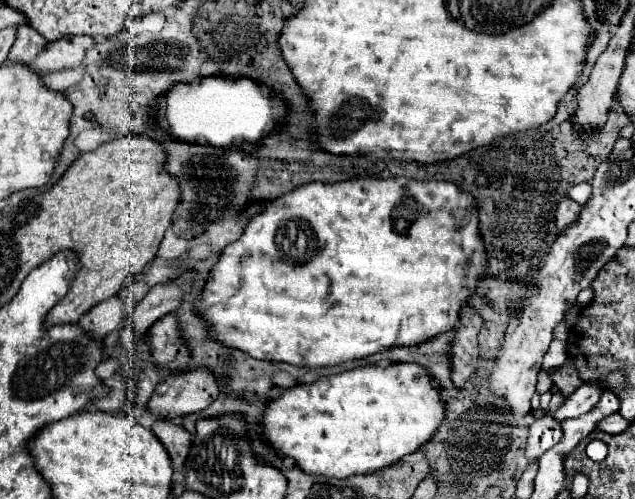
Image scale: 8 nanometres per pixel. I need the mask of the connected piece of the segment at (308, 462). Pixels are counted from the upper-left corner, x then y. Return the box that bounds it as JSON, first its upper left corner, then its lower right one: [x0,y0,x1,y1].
[261,364,445,478]

